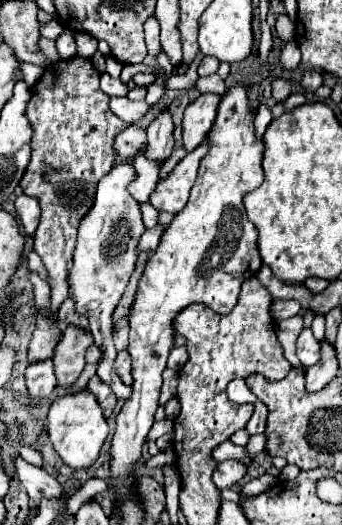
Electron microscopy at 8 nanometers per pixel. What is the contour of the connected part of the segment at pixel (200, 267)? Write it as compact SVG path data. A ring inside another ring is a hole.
M237 82L221 98L213 128L207 132L209 148L201 158L189 206L175 214L139 280L131 306L131 340L127 348L133 360L133 396L117 416L111 442L111 478L117 480L115 494L127 492L135 482L133 464L141 458L141 446L155 422L161 372L173 348L175 332L171 330L171 322L175 314L193 302L207 304L219 314L231 312L241 284L261 268L255 226L251 226L243 206L243 196L263 182L261 160L265 144L255 136L255 116L257 110L251 108L249 84Z

